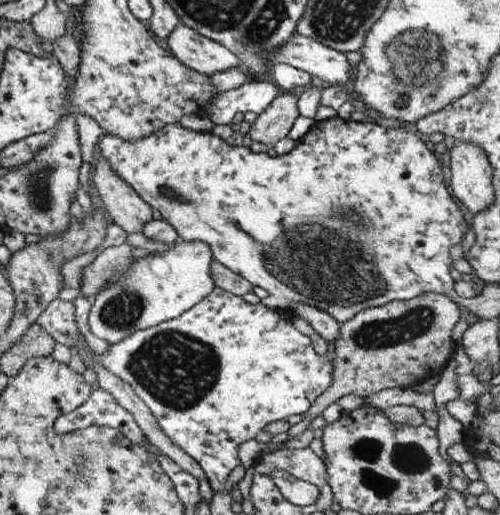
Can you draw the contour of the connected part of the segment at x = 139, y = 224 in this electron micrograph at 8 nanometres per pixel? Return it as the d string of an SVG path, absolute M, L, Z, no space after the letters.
M103 154L93 174L93 184L103 200L112 224L118 224L128 234L141 232L143 226L153 220L153 208L133 190L123 178L119 178Z

